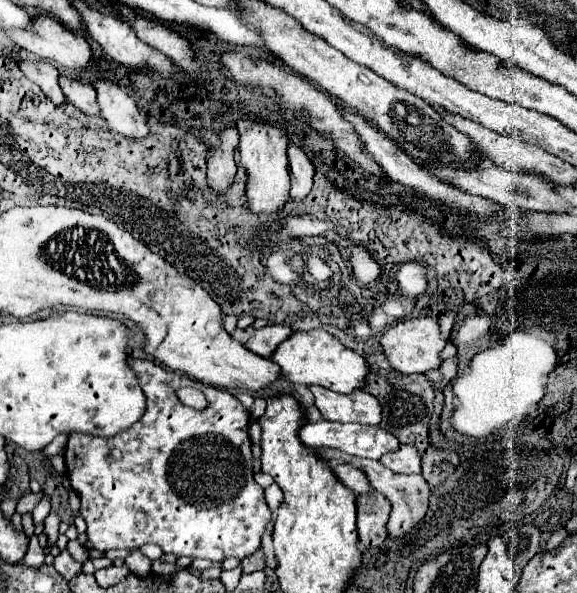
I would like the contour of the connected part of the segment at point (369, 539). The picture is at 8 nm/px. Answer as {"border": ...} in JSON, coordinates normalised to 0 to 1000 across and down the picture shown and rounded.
{"border":[[[648,826],[634,833],[620,833],[617,840],[620,853],[620,911],[631,924],[655,924],[669,911],[669,880],[676,867],[676,847],[666,833],[655,833]]]}

